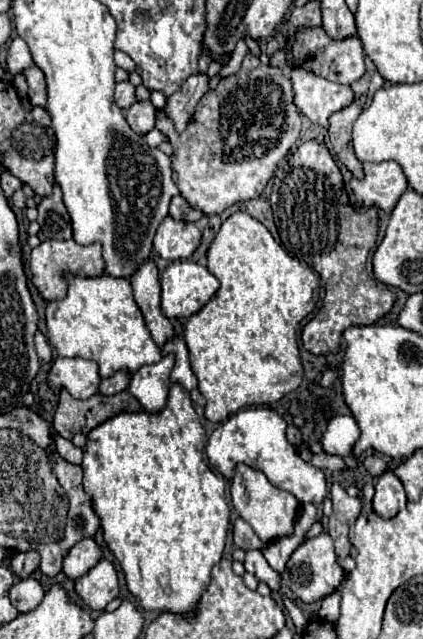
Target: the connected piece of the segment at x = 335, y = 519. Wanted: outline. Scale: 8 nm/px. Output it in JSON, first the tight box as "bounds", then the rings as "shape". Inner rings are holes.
{"bounds":[329,485,362,559],"shape":[[[331,485],[331,501],[333,501],[333,515],[329,517],[329,535],[335,543],[335,553],[339,559],[345,559],[349,555],[351,543],[349,543],[349,527],[355,523],[362,509],[359,497],[349,497],[347,491],[339,485]]]}

